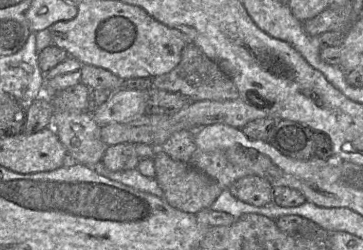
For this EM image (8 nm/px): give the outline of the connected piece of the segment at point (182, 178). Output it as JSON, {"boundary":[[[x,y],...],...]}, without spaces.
{"boundary":[[[161,150],[154,158],[155,179],[164,193],[164,200],[172,207],[196,214],[210,209],[223,192],[218,183],[193,166],[170,159]]]}

